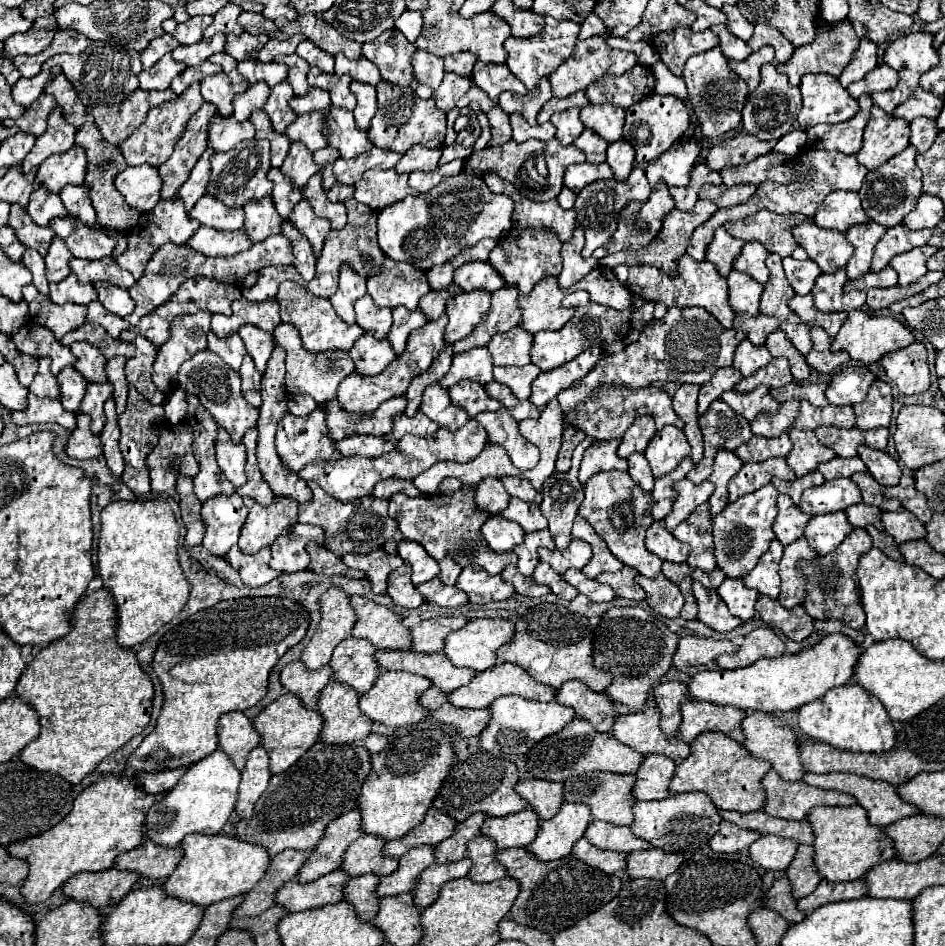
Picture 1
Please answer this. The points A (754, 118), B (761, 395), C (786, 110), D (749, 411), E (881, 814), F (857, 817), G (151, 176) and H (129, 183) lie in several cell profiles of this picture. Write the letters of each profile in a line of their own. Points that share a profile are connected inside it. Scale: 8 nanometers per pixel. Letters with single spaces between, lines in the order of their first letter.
A C
B D
E
F
G H

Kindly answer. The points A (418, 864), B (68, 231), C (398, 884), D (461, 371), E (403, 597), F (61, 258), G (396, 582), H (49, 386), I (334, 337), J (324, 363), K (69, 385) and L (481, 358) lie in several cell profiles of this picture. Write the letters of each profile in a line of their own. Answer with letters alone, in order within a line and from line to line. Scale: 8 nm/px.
A C
B
D L
E G
F
H
I
J
K

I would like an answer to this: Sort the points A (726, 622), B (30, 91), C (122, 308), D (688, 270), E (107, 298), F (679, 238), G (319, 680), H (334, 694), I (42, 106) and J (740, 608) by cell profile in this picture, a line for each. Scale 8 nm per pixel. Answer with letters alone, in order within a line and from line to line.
A
B
C E
D
F
G
H
I
J

